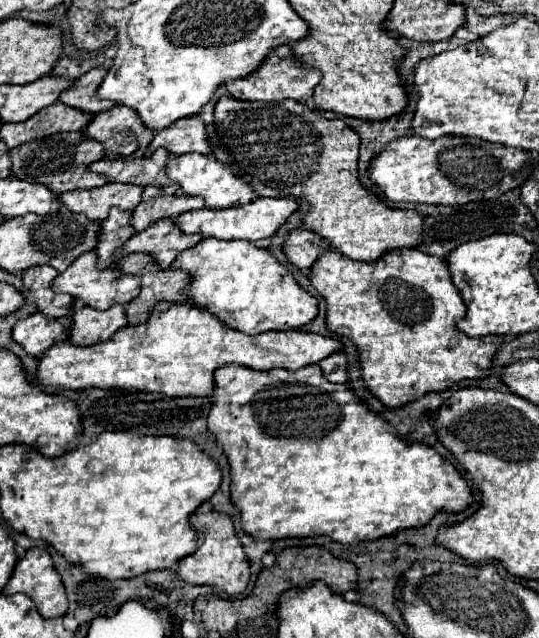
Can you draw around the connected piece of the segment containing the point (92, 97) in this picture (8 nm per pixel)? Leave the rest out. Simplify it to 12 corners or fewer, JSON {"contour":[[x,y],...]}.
{"contour":[[104,67],[72,81],[58,101],[92,115],[112,109],[114,101],[96,97]]}

